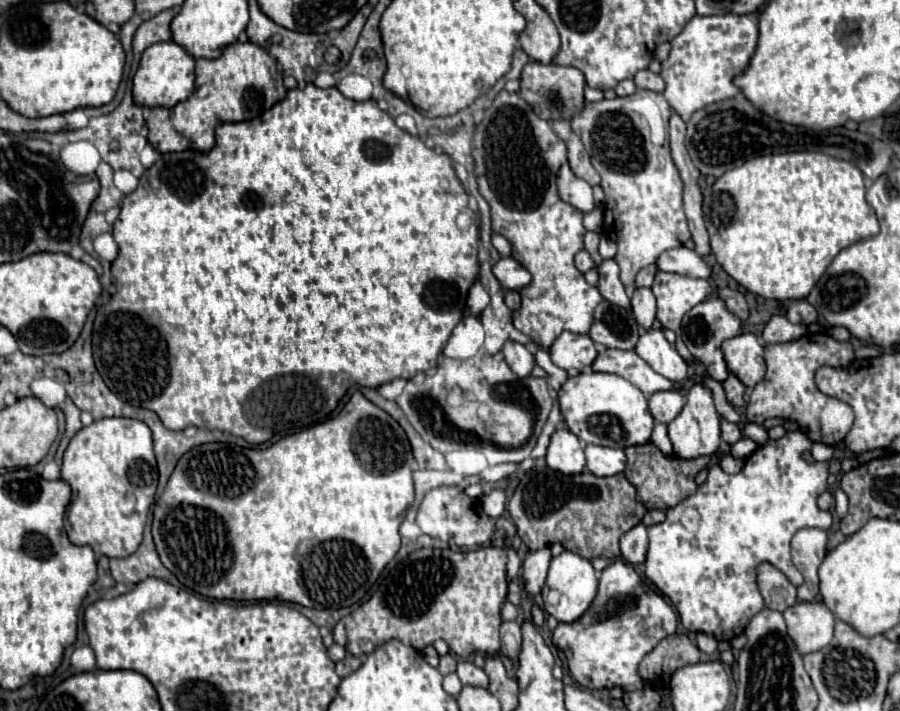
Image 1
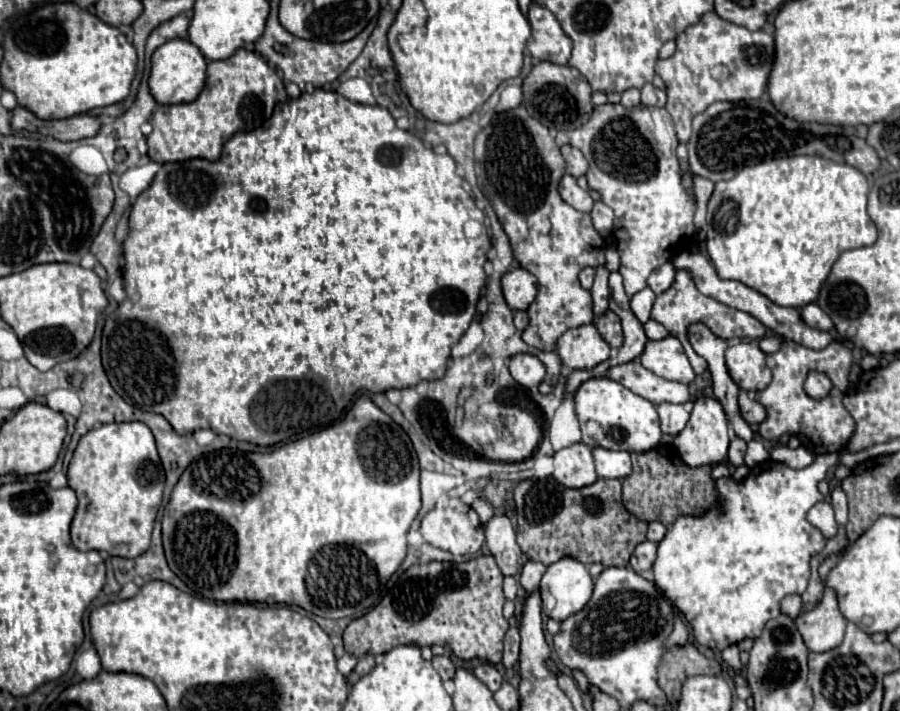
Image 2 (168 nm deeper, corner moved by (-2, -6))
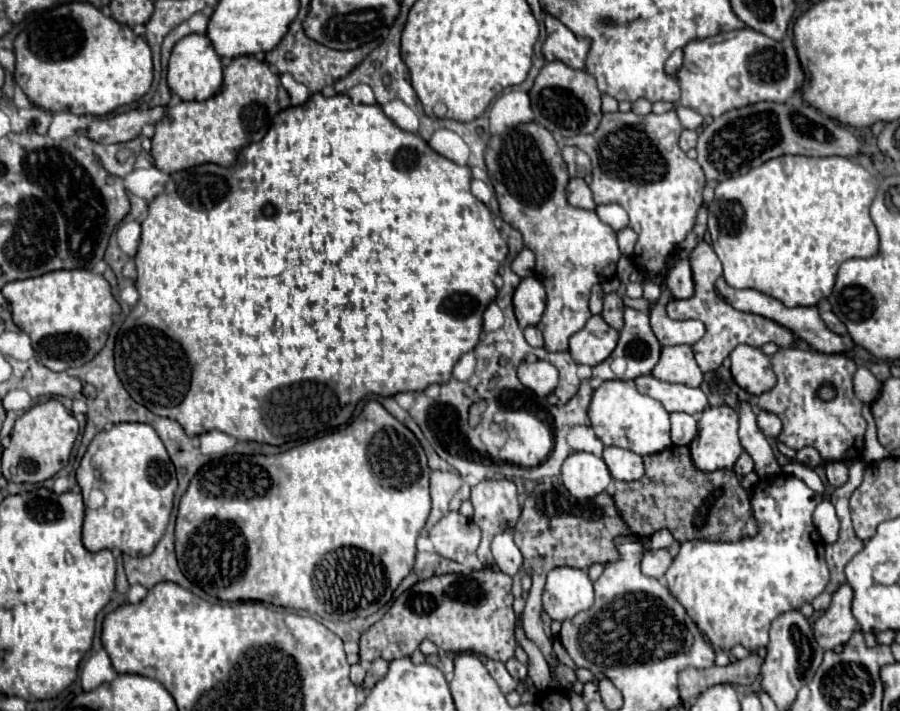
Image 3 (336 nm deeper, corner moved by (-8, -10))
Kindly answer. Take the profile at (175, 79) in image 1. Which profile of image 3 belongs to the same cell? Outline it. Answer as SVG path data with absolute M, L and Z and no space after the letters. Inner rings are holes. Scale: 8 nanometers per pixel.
M186 35L180 39L168 61L168 87L170 93L182 101L206 101L222 85L222 59L216 55L206 35Z

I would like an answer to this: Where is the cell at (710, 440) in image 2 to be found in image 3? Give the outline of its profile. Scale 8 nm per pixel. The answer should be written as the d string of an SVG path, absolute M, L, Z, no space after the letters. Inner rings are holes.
M720 405L720 407L708 407L702 411L700 419L698 419L698 433L696 439L690 443L690 453L692 453L692 461L700 471L718 471L718 469L730 469L738 455L742 453L742 445L738 441L738 413L728 407L728 405Z

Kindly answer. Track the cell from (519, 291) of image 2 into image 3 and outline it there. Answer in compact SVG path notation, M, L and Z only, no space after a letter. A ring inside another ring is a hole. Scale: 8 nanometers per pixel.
M524 277L520 281L520 287L514 291L514 311L520 327L536 325L544 313L546 305L546 293L544 285L536 277Z

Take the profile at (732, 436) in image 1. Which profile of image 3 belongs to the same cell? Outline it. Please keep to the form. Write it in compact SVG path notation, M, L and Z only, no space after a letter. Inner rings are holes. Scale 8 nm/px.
M744 451L744 453L738 457L736 465L734 465L734 473L736 473L738 477L744 477L744 475L748 475L750 471L754 471L754 463L752 463L752 457Z

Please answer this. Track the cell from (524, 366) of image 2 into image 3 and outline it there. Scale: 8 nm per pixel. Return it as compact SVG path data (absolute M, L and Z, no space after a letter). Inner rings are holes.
M524 361L518 367L518 379L524 387L532 389L538 397L546 397L554 391L558 383L558 371L548 361Z

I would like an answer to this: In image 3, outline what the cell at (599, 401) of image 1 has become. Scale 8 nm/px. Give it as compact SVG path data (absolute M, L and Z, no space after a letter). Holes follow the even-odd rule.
M604 381L592 395L588 417L590 427L604 445L622 447L638 455L660 453L672 445L668 411L662 407L660 401L638 393L632 381Z

